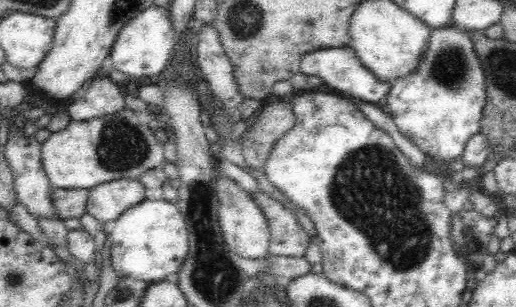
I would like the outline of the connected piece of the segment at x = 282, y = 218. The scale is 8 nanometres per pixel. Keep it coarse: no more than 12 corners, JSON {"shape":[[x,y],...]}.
{"shape":[[264,192],[249,193],[269,224],[269,256],[302,257],[310,237]]}

